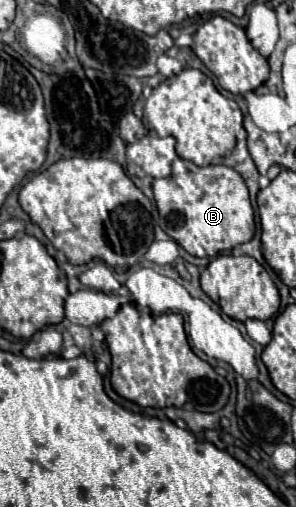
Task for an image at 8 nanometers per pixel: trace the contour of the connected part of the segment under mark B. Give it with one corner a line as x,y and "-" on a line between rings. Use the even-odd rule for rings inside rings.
176,158
172,162
172,174
168,178
154,180
152,188
154,188
156,208
158,208
158,214
160,214
160,228
192,256
198,256
198,258
218,256
224,250
232,250
234,246
250,242
254,232
256,232
254,210
252,210
252,204
250,204
248,188
244,184
244,178
234,168
228,168
224,164
196,166
190,160

